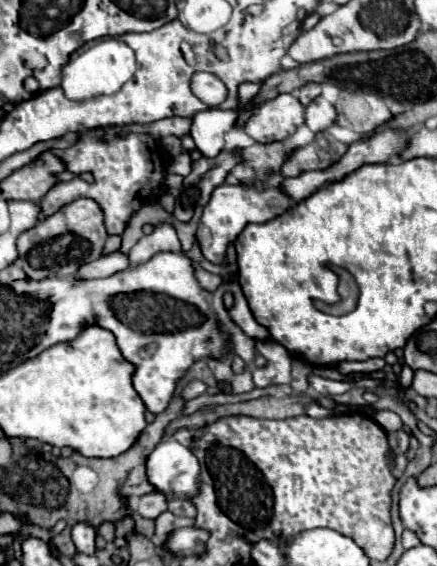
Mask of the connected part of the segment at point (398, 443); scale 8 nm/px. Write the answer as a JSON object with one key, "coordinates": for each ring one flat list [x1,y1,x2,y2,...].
{"coordinates":[[395,431,395,433,389,433,389,445,391,445,391,451,395,455,399,453,407,453,409,449,409,435,405,431]]}

